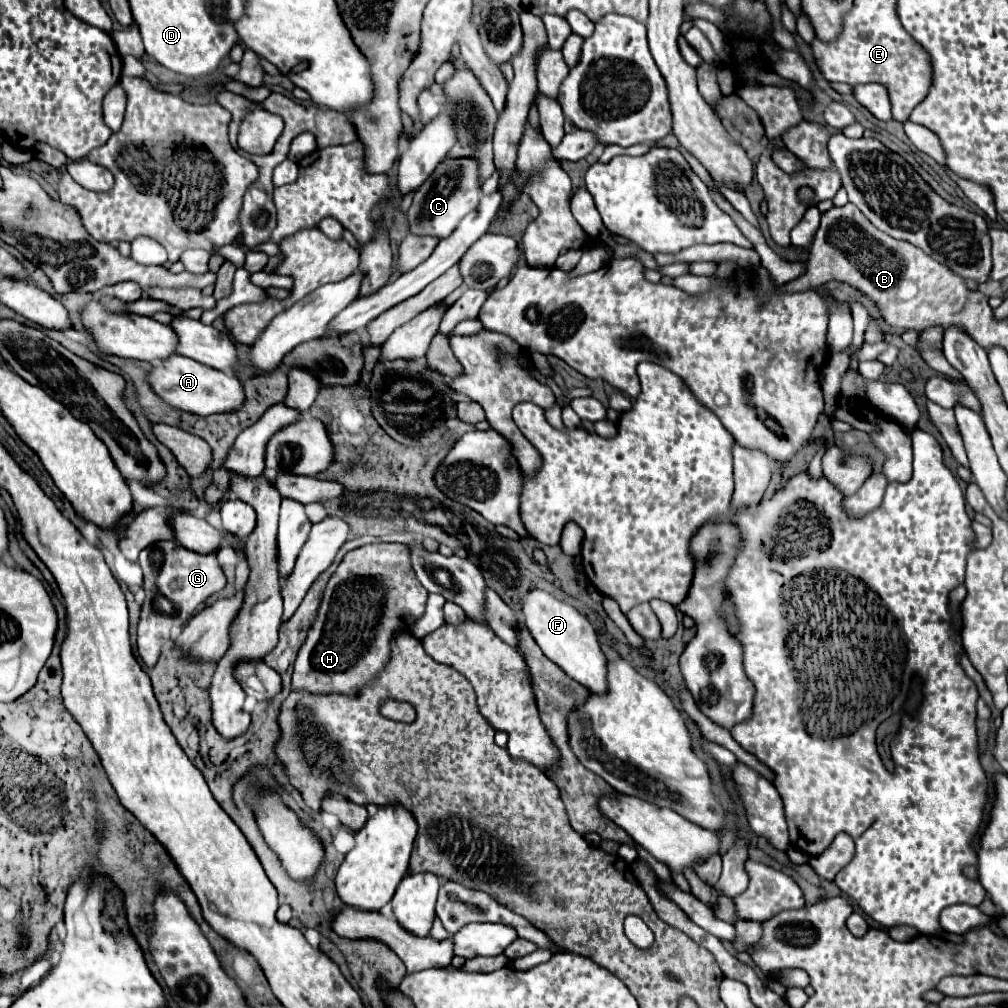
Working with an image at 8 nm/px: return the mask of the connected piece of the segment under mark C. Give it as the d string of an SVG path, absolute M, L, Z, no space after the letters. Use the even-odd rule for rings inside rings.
M444 158L430 174L430 178L414 194L412 206L408 210L410 232L446 238L452 234L452 230L466 214L476 210L480 198L480 164L476 162L476 158Z

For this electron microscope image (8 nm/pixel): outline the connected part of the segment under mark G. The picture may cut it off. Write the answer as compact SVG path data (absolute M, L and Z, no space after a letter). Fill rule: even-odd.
M154 542L140 552L140 566L144 570L144 592L146 602L142 606L142 616L138 624L138 652L144 660L146 668L156 666L160 656L160 648L180 630L186 626L194 610L206 602L212 594L218 594L226 586L226 576L222 574L216 554L202 556L196 554L176 542ZM162 596L170 602L162 602Z

